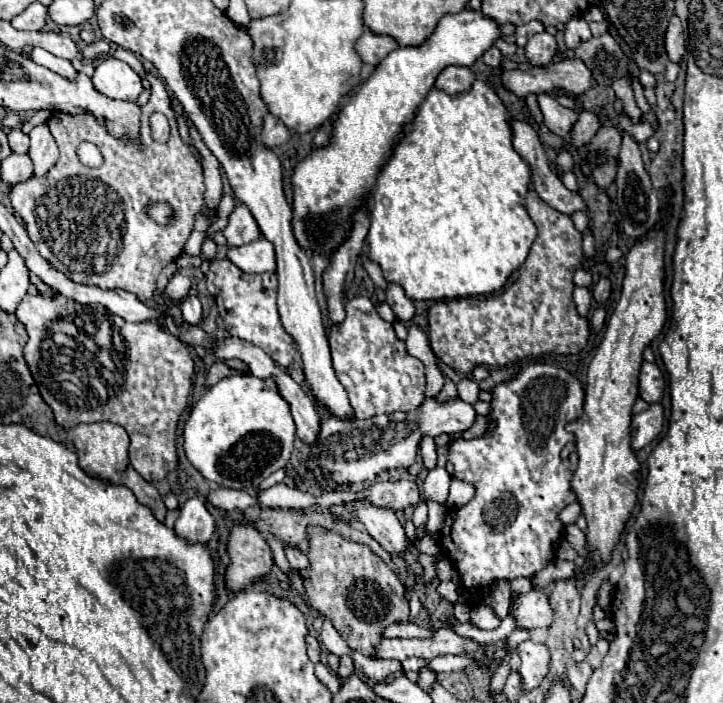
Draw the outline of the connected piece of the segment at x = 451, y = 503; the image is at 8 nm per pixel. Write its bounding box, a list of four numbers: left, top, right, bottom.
[448,480,474,510]

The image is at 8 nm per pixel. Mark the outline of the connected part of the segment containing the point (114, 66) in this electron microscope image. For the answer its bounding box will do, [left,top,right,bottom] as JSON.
[92,56,144,102]

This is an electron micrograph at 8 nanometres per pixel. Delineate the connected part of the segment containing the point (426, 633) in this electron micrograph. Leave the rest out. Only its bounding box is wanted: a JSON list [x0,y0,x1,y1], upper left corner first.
[386,624,434,638]

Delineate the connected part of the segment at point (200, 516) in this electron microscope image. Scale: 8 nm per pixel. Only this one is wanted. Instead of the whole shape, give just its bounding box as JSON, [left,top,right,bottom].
[174,496,216,542]

